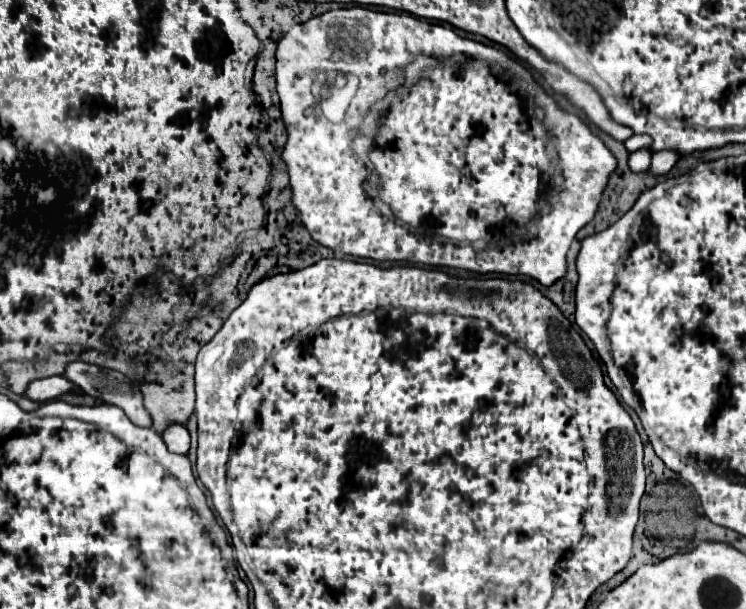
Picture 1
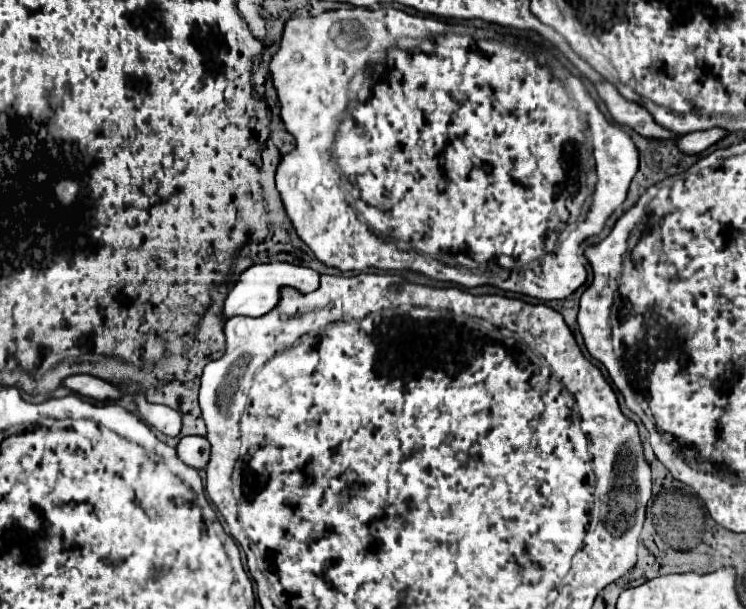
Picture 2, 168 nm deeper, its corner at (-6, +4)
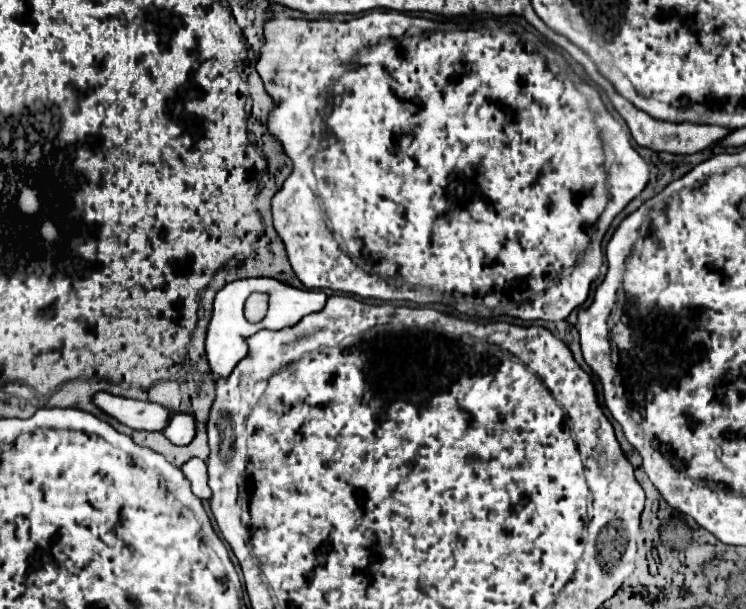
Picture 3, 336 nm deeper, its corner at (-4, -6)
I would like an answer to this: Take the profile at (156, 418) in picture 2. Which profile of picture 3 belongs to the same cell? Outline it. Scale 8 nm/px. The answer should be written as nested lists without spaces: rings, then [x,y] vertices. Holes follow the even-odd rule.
[[[174,414],[172,420],[168,420],[168,428],[162,432],[172,444],[186,446],[194,438],[194,418],[188,414]]]

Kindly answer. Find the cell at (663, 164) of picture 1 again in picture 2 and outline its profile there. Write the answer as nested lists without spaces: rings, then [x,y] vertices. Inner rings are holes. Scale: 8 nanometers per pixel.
[[[710,128],[710,130],[700,130],[700,132],[690,132],[686,136],[680,136],[678,148],[684,154],[700,154],[706,148],[714,146],[718,140],[722,140],[728,132],[724,128]]]

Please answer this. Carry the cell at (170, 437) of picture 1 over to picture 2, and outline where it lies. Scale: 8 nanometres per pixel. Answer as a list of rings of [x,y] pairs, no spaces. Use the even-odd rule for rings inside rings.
[[[184,436],[178,442],[178,456],[186,466],[192,466],[196,470],[206,468],[210,460],[210,444],[202,436]]]

